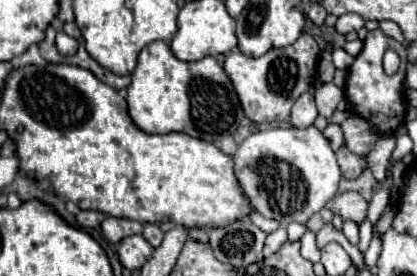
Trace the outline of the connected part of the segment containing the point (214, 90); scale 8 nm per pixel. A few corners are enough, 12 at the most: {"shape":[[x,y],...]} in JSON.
{"shape":[[142,49],[126,101],[142,131],[220,143],[246,119],[214,57]]}

